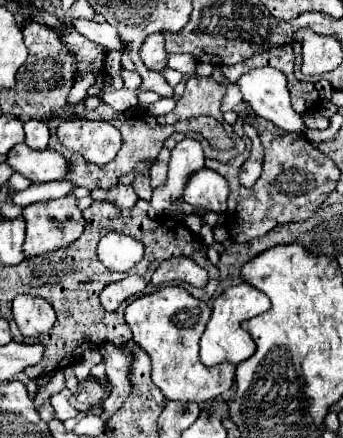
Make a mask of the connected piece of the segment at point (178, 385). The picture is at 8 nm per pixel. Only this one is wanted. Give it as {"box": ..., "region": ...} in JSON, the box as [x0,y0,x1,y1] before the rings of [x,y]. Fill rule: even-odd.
{"box":[126,286,234,402],"region":[[[164,286],[158,292],[140,296],[126,308],[126,322],[132,330],[132,340],[144,348],[152,360],[152,382],[168,400],[206,402],[226,392],[234,380],[232,364],[204,366],[198,360],[198,338],[210,320],[210,306],[190,296],[182,286]]]}

